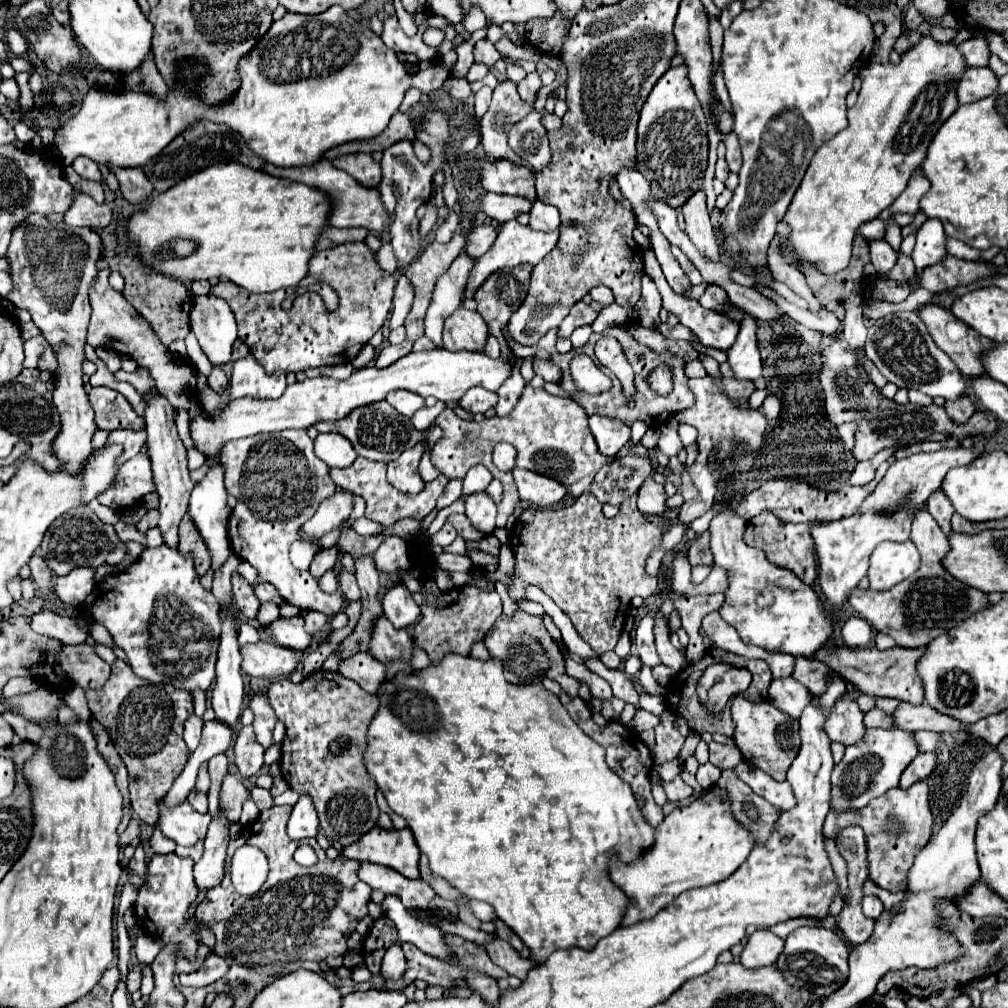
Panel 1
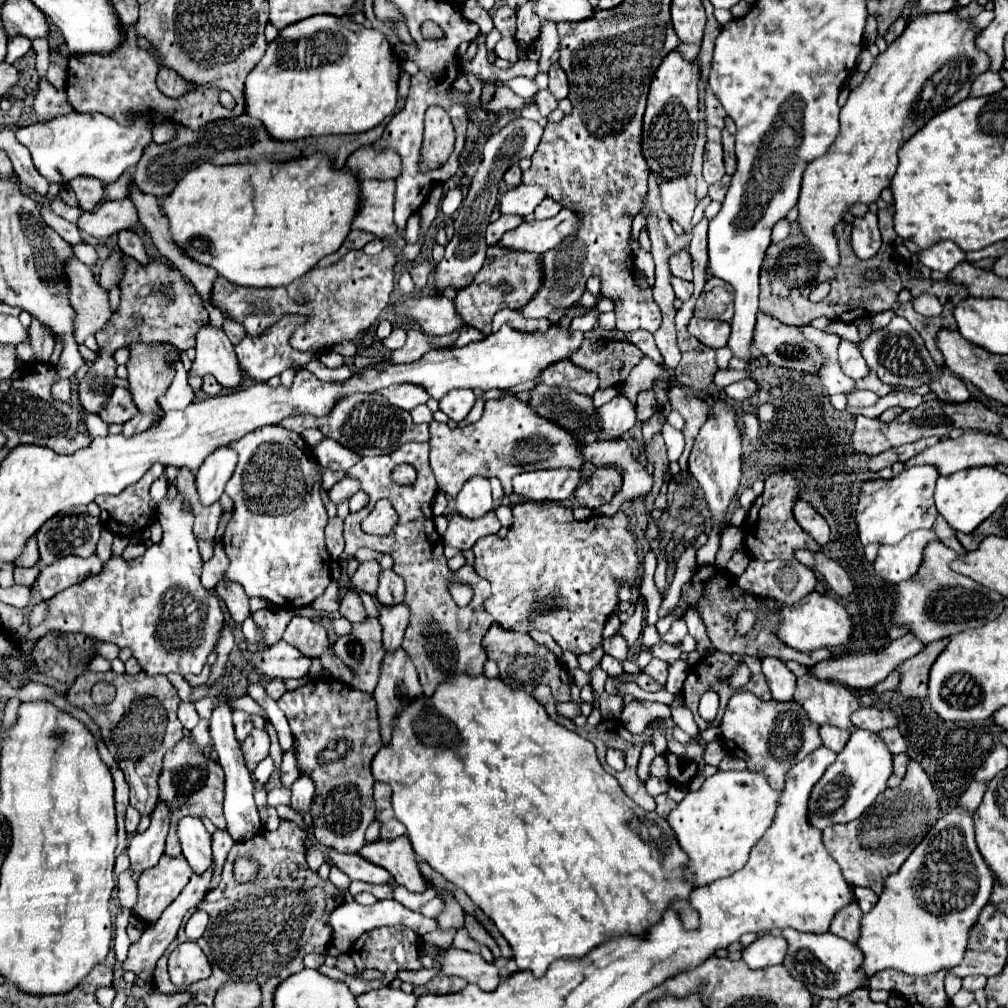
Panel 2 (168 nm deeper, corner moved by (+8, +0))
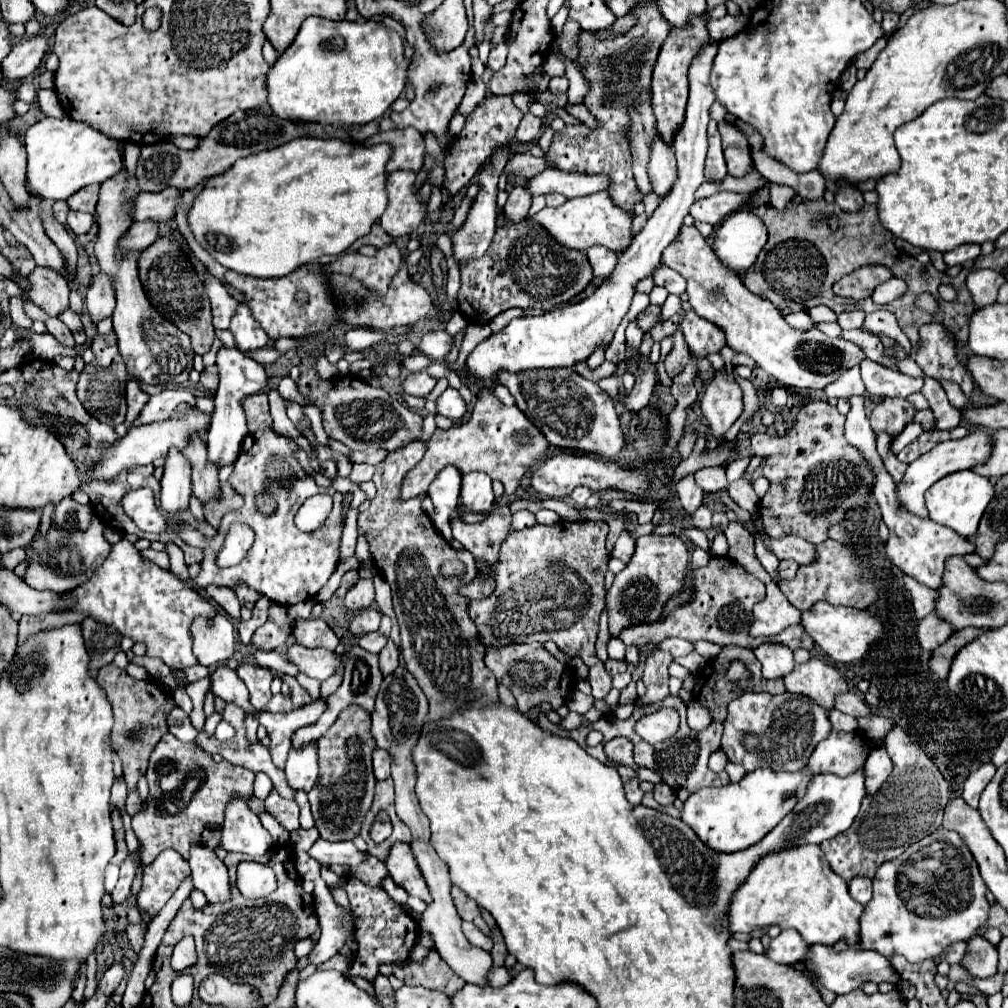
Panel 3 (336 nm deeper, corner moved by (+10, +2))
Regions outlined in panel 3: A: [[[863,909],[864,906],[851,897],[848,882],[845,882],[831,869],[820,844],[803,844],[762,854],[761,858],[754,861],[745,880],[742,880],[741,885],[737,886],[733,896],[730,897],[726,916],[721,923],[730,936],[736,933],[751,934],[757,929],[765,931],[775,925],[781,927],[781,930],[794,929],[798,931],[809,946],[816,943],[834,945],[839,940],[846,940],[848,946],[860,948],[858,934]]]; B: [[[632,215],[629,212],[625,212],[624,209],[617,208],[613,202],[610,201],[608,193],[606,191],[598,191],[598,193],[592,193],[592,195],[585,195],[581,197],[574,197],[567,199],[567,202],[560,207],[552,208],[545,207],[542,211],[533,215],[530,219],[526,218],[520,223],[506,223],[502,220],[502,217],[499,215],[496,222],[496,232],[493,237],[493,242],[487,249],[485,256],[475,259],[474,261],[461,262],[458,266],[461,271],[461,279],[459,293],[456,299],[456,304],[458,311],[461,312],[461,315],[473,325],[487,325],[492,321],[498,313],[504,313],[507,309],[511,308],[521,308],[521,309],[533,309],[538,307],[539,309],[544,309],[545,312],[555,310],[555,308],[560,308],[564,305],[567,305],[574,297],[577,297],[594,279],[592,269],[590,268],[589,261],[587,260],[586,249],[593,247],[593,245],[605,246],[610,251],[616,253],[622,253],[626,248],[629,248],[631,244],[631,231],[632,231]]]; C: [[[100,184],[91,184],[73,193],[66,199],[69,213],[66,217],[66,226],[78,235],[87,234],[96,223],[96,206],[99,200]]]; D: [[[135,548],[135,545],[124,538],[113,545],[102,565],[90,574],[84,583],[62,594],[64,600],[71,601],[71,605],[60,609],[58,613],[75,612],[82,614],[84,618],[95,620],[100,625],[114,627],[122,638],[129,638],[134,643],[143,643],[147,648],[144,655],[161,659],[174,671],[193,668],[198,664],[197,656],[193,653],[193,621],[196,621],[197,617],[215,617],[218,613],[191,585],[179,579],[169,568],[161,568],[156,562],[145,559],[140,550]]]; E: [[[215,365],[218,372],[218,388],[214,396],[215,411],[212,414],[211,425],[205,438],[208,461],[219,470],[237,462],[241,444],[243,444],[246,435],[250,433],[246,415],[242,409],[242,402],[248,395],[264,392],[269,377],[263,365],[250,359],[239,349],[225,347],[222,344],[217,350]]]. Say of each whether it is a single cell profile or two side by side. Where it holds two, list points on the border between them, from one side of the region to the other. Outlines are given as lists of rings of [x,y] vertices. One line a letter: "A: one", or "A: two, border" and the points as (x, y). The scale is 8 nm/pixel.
A: one
B: two, border (530, 219), (532, 223), (535, 223), (563, 247), (584, 251)
C: two, border (70, 210), (88, 212), (94, 217)
D: one
E: one

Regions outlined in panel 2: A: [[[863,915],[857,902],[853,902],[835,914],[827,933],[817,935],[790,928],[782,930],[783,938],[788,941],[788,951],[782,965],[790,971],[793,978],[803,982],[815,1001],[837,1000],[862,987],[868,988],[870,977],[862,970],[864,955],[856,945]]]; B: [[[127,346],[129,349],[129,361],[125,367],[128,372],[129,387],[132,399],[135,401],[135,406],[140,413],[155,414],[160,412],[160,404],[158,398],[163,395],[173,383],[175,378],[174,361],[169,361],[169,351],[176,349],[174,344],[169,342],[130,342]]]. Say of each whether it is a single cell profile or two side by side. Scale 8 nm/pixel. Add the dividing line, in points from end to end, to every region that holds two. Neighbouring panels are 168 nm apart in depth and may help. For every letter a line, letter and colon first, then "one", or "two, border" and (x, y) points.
A: two, border (829, 932), (842, 938), (855, 944)
B: one

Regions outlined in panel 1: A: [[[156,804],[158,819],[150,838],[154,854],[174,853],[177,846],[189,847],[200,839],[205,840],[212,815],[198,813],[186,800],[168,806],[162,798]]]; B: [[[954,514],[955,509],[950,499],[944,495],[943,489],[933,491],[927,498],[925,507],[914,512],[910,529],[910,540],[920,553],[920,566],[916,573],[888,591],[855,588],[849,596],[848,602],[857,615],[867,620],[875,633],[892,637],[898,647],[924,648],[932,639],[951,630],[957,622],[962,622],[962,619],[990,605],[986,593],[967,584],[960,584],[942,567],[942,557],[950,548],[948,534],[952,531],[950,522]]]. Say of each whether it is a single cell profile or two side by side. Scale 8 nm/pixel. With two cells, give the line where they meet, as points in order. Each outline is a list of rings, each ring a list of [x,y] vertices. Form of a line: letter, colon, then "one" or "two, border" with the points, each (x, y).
A: two, border (155, 828), (157, 827), (177, 845)
B: two, border (925, 506), (938, 526), (947, 534)

